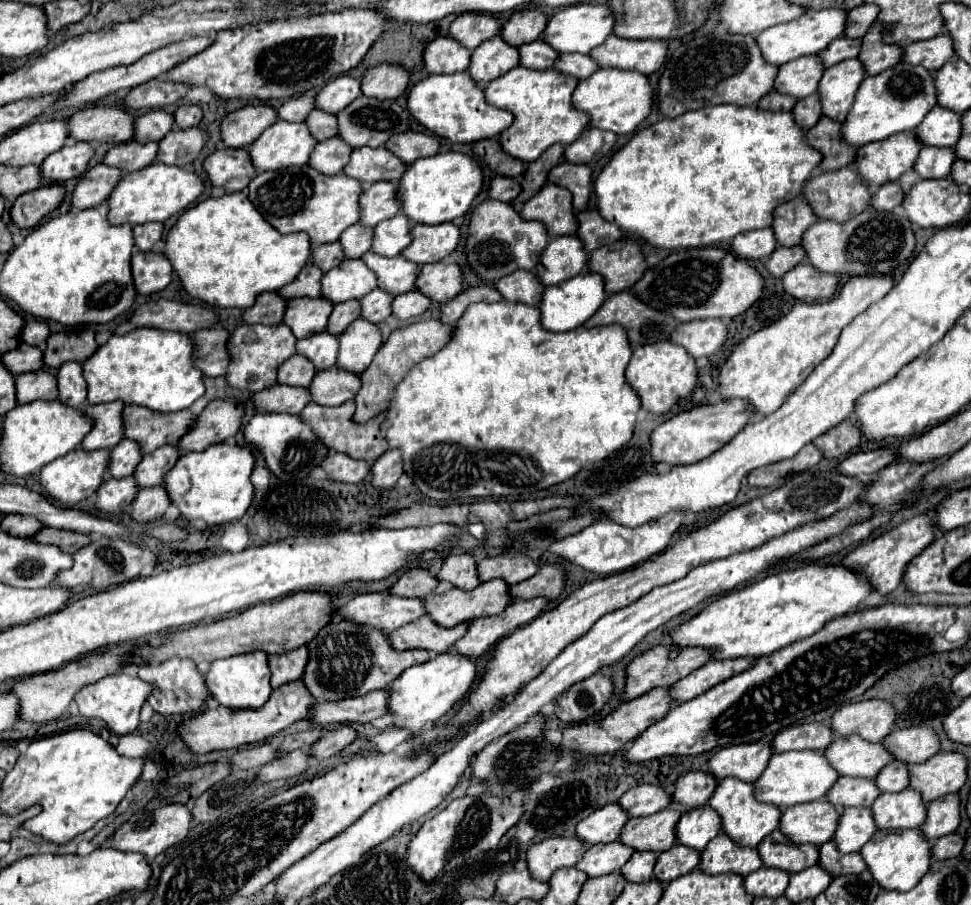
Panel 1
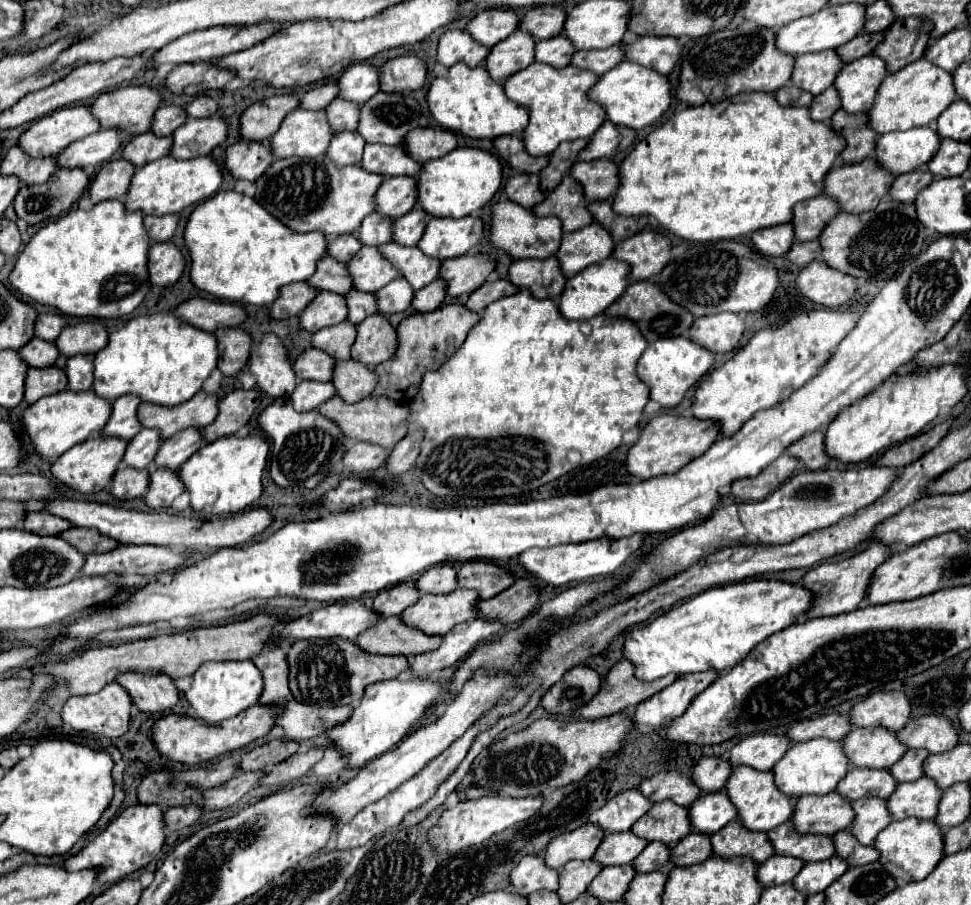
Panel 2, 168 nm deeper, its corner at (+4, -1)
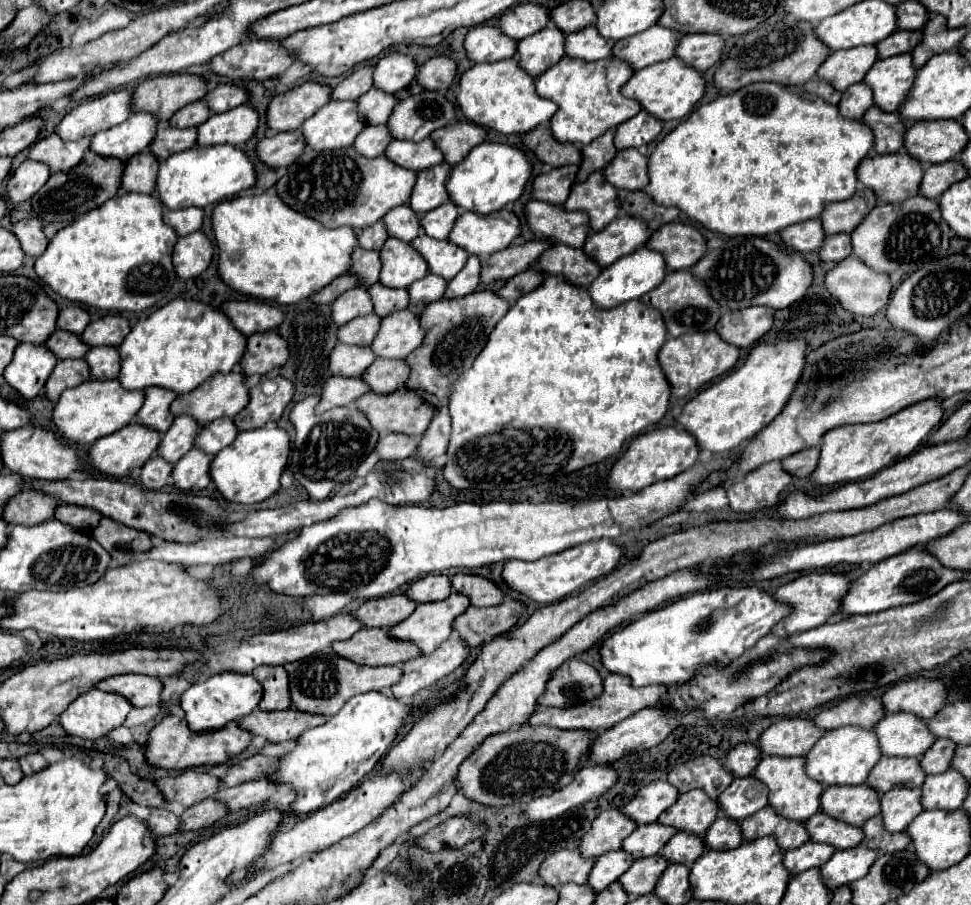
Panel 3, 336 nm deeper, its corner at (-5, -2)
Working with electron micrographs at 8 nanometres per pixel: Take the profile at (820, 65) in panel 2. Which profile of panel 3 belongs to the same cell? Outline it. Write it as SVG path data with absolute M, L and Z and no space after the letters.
M858 46L854 50L836 50L820 64L816 78L828 82L834 90L844 92L848 86L862 82L866 70L878 60L874 46Z

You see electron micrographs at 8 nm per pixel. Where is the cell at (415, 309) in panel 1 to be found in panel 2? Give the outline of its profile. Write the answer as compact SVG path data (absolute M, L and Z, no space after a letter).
M435 279L431 285L427 285L415 293L411 307L421 313L435 311L445 301L445 297L447 297L447 283L443 279Z

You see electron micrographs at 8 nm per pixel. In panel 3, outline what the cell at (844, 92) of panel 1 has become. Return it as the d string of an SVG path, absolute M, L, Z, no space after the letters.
M908 54L884 58L874 62L866 72L864 82L872 88L874 106L884 112L894 112L902 98L908 94L908 86L914 80L914 66Z

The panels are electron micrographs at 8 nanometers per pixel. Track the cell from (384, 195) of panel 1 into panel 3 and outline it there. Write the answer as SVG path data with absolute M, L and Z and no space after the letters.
M438 164L434 168L418 172L416 184L412 188L412 196L408 200L408 206L416 214L424 214L424 212L434 210L436 206L448 202L448 198L446 198L448 172L450 172L450 164Z

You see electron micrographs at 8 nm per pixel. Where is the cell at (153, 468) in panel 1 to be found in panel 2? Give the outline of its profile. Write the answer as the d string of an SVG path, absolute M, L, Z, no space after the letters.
M201 427L183 429L181 433L175 433L173 437L163 441L163 445L155 457L155 465L167 467L167 469L179 469L205 443L207 441L205 441L205 437L201 437Z

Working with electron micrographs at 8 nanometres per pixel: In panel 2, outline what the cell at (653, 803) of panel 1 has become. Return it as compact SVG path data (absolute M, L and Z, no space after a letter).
M661 771L651 779L645 779L639 785L641 793L647 795L653 803L671 799L677 805L689 807L697 797L701 797L701 789L693 783L691 775L685 775L681 771Z

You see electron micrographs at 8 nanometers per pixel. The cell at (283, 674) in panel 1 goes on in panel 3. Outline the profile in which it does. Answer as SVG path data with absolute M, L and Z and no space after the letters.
M258 666L252 670L252 674L264 686L264 696L258 704L260 710L290 708L290 684L284 666Z

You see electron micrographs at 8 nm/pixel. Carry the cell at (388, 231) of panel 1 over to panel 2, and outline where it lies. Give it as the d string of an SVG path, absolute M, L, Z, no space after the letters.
M413 209L411 213L403 215L401 219L395 221L395 229L393 229L393 241L397 241L399 245L417 245L423 237L425 225L427 225L429 215L423 209Z

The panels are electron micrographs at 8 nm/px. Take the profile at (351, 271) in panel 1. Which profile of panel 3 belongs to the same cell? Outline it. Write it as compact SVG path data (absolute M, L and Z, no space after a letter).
M388 238L380 248L380 284L388 288L406 288L410 282L420 280L428 274L428 266L424 258L414 252L414 248L406 242L398 242L396 238Z

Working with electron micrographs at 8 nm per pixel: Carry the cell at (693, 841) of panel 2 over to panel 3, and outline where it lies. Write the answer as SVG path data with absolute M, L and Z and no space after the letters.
M718 816L716 822L704 834L704 844L710 850L732 850L742 844L740 824L730 822L726 816Z

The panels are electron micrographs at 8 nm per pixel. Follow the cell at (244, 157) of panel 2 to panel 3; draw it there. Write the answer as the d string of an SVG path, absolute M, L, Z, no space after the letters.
M300 130L296 132L276 132L270 138L262 138L256 146L256 156L270 168L290 166L306 148Z

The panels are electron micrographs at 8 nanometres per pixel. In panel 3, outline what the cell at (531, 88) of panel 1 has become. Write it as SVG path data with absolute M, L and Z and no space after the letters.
M562 58L558 64L548 68L536 78L536 92L552 100L558 110L550 120L550 130L558 142L578 142L578 146L590 144L606 130L616 128L628 118L640 112L638 102L628 100L620 94L620 86L632 76L632 68L618 58L606 58L600 62L578 62L574 58Z

